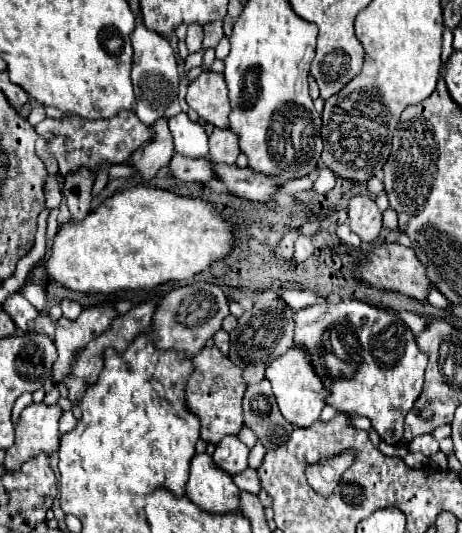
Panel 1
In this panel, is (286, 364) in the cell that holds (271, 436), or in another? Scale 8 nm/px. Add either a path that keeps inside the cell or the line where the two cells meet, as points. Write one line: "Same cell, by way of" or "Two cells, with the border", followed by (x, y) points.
Two cells, with the border (266, 378), (268, 382), (271, 382), (279, 411), (296, 428)

